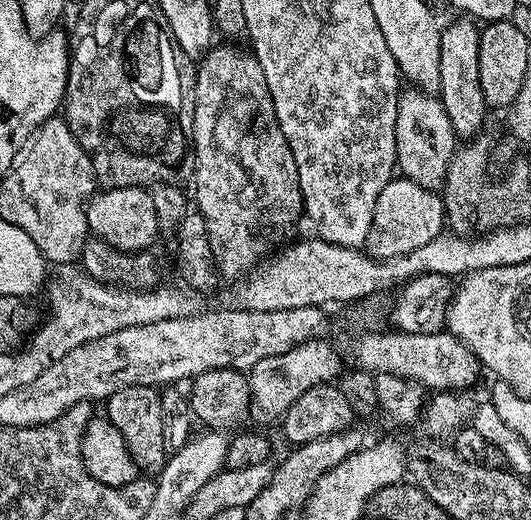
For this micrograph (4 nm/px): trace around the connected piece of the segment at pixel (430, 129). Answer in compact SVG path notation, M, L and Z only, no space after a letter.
M407 86L400 91L395 127L397 154L395 162L402 179L417 182L417 186L431 192L439 192L447 180L447 171L455 157L457 137L453 126L449 126L449 114L445 114L443 103L432 93Z

